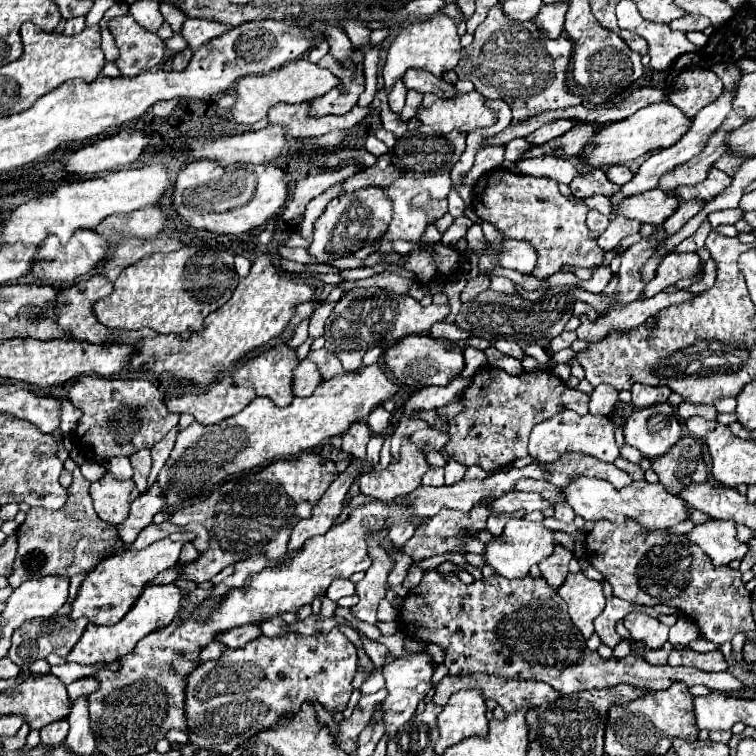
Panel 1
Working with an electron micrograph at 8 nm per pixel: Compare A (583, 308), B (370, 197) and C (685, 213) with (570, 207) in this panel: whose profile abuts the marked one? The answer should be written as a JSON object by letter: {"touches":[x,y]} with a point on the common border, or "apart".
{"A":"apart","B":"apart","C":"apart"}

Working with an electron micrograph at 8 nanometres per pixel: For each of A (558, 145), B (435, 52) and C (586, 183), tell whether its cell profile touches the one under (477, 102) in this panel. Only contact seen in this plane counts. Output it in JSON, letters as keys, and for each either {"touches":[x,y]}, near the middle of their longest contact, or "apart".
{"A":"apart","B":"apart","C":"apart"}

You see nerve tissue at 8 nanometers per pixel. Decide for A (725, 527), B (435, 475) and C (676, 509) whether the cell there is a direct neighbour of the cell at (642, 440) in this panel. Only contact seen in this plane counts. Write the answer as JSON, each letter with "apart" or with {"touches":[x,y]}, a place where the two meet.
{"A":"apart","B":"apart","C":"apart"}

